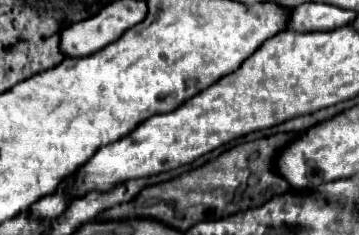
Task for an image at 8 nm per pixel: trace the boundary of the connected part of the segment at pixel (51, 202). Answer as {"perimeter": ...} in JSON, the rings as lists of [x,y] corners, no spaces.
{"perimeter":[[[52,193],[48,197],[42,197],[42,201],[38,201],[38,205],[32,205],[32,213],[36,217],[56,217],[66,207],[68,207],[68,201],[64,201],[64,197],[56,197],[56,193]]]}

